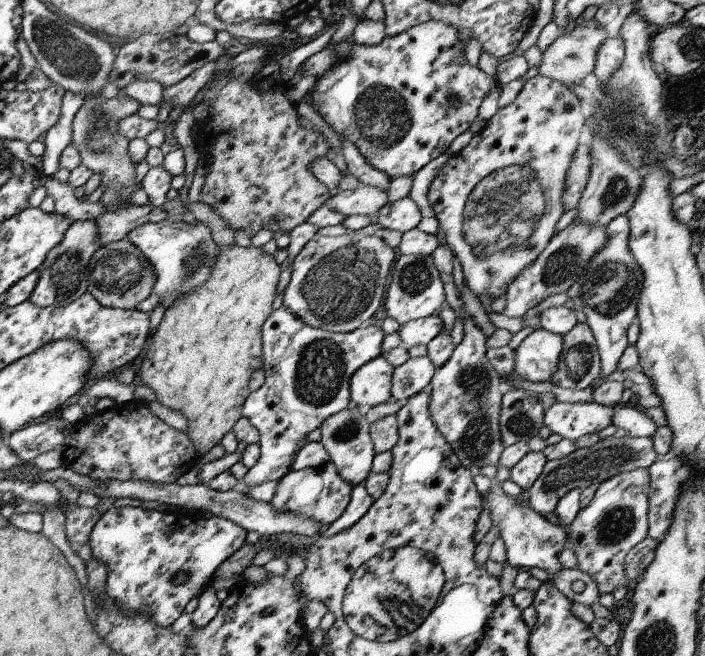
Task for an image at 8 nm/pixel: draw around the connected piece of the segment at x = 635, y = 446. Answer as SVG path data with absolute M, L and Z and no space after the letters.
M628 434L618 437L600 439L594 446L580 447L561 459L546 461L542 474L529 488L529 506L540 515L546 517L548 512L556 508L558 501L572 489L583 490L589 483L599 486L600 483L616 475L633 471L634 469L650 468L656 460L650 437L633 437Z

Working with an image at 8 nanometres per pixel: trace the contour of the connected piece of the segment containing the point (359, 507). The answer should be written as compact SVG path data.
M365 484L356 485L351 492L351 499L343 515L335 520L330 526L322 530L322 537L331 537L336 533L353 527L364 516L364 513L372 506L372 497L365 489Z

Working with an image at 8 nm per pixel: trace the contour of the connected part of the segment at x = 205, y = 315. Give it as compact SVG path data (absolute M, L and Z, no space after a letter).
M232 244L232 246L228 246L226 249L221 249L221 253L217 256L217 261L213 264L210 278L207 279L202 286L195 288L192 293L176 299L173 305L165 310L159 326L152 335L152 343L148 346L147 350L142 352L136 361L139 367L139 371L137 371L137 382L150 387L154 391L154 394L156 394L156 400L159 401L160 404L163 404L166 408L172 408L172 410L180 412L180 414L183 414L183 416L188 419L188 426L184 432L191 437L193 446L196 447L196 454L200 455L200 458L220 443L220 440L232 430L232 427L238 422L238 419L242 417L241 408L251 393L248 389L250 376L252 376L256 370L263 367L261 330L264 321L274 310L274 308L272 308L272 302L274 302L274 298L276 297L276 284L278 284L280 272L280 265L274 260L273 255L265 253L260 247L258 248L252 245L244 248L239 247L237 244Z

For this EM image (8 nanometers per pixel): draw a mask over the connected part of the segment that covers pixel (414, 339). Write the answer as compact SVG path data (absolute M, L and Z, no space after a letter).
M438 313L421 319L404 323L397 332L402 339L402 345L409 349L417 344L428 344L443 329L442 318Z

